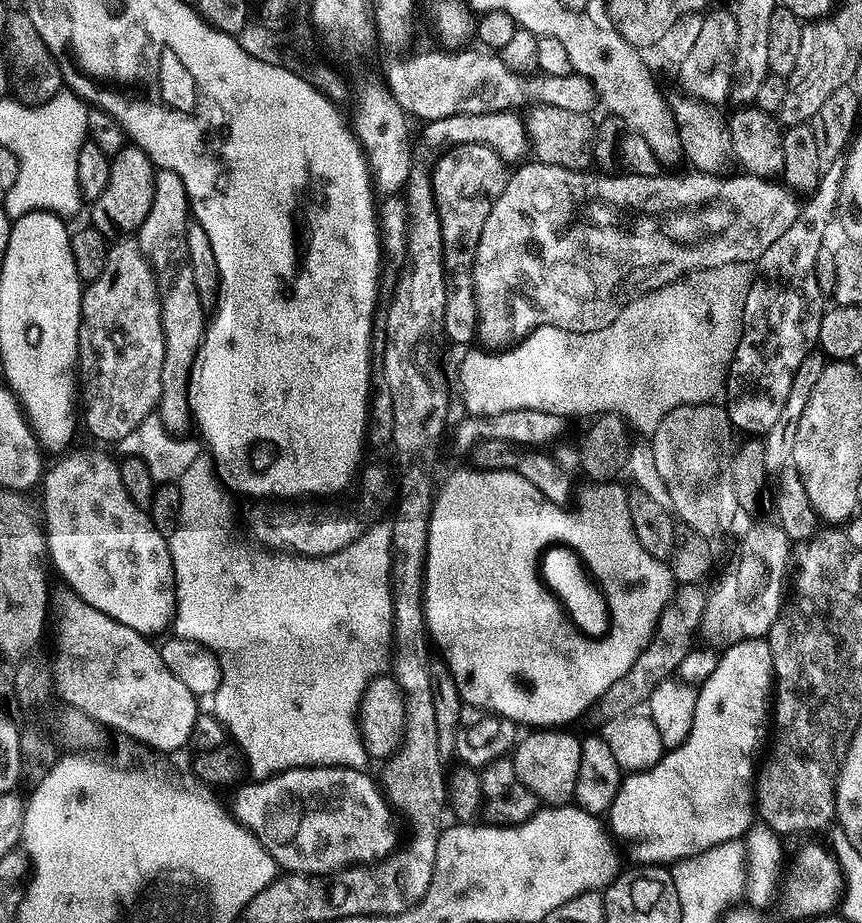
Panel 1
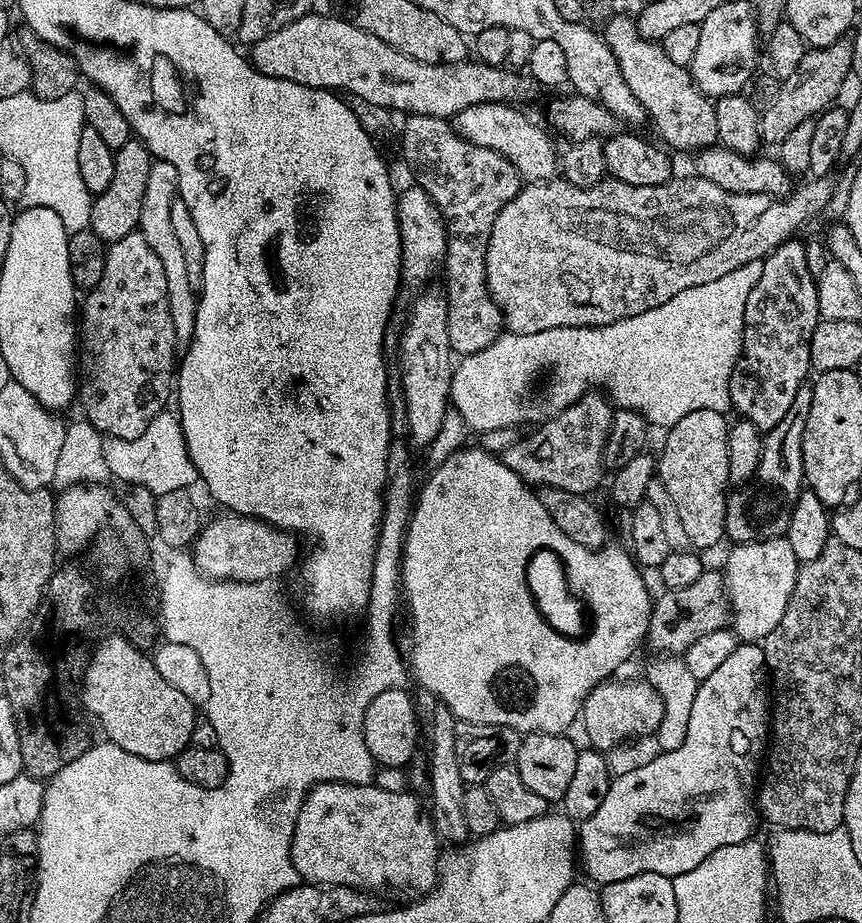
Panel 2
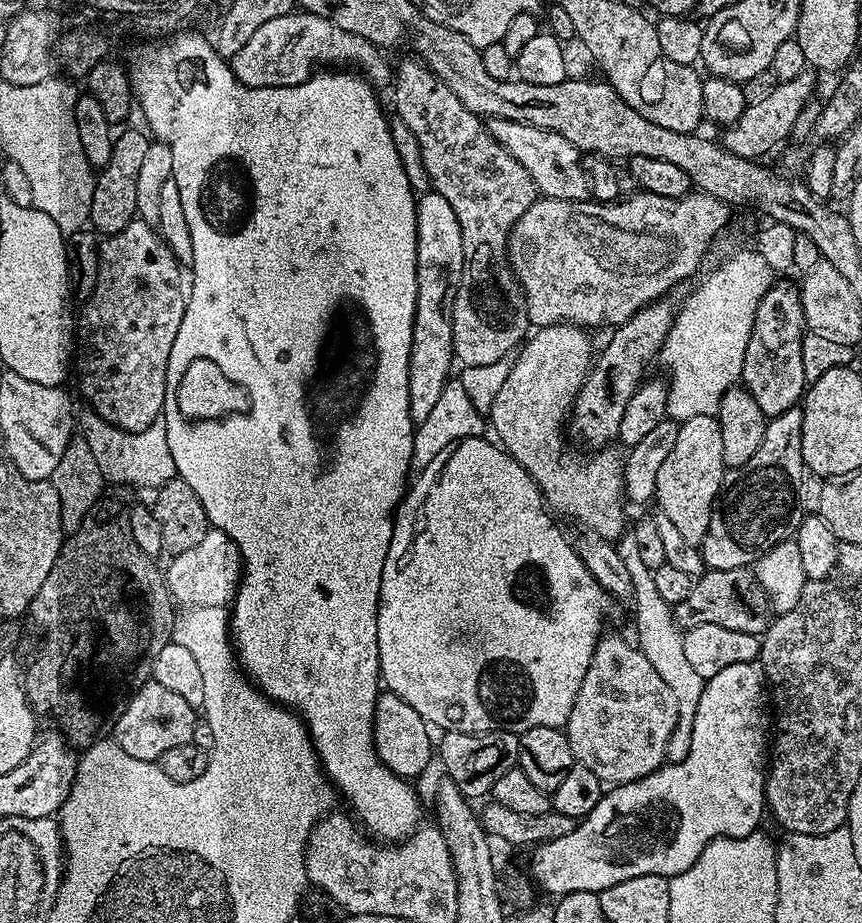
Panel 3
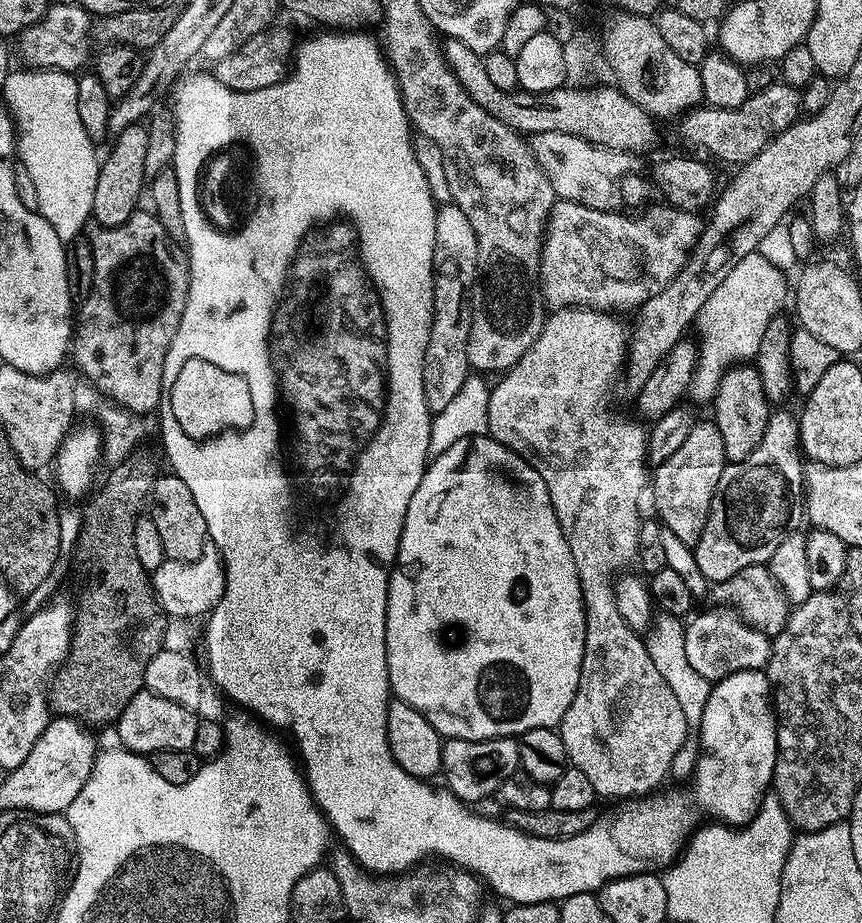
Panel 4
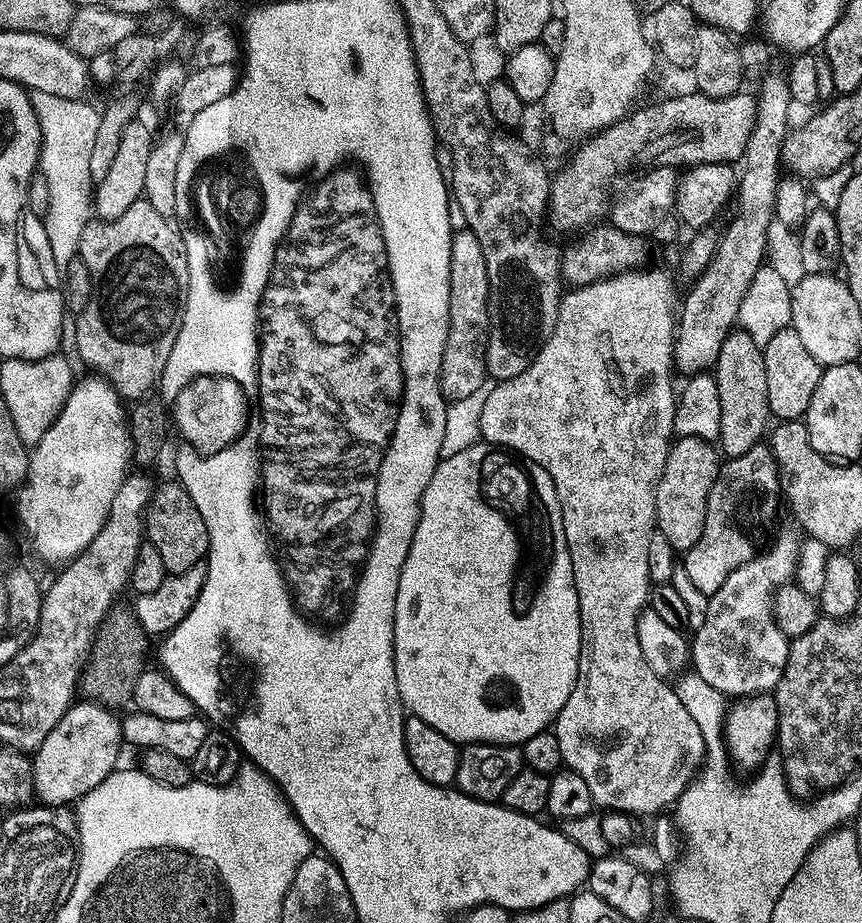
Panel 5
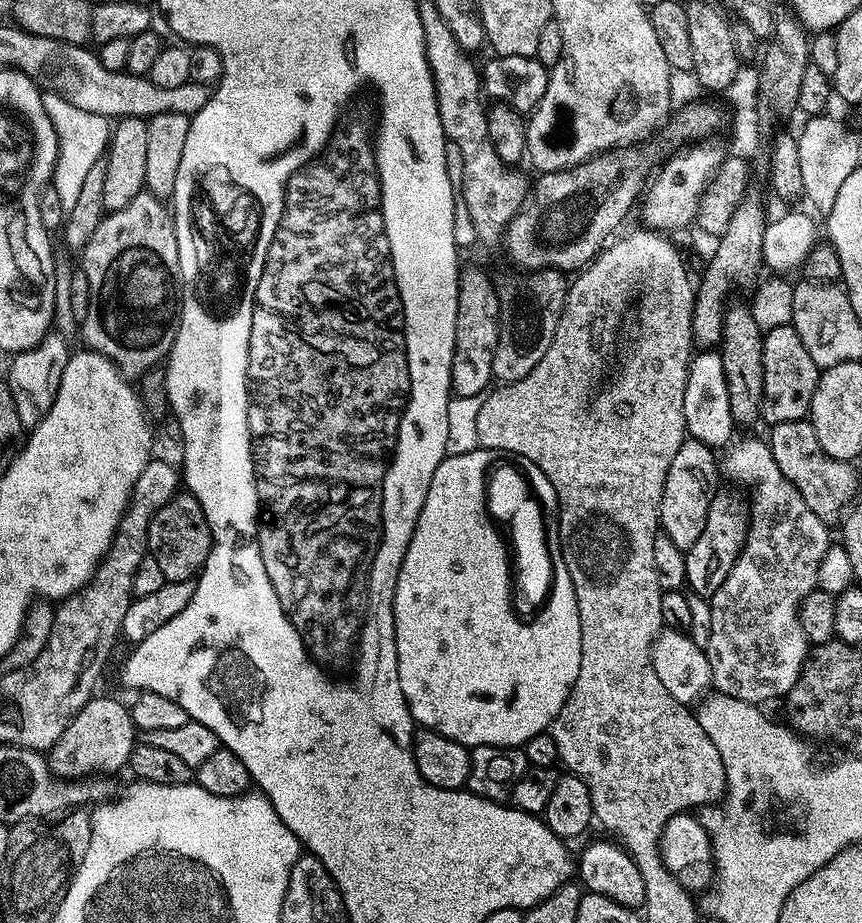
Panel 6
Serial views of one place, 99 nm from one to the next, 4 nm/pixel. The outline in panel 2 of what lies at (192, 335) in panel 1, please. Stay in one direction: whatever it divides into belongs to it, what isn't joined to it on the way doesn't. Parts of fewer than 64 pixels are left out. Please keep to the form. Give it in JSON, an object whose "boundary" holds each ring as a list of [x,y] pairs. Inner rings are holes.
{"boundary":[[[153,159],[150,166],[150,174],[146,177],[146,194],[142,194],[142,214],[140,215],[139,231],[142,238],[150,245],[150,250],[162,258],[162,270],[166,270],[166,290],[168,291],[168,301],[170,302],[170,318],[174,322],[174,334],[177,341],[187,342],[192,339],[194,322],[196,321],[196,305],[198,303],[197,289],[190,282],[190,274],[186,274],[186,257],[182,255],[182,249],[178,243],[177,236],[174,235],[174,225],[170,219],[170,206],[178,199],[178,170],[170,166],[170,162],[165,160]]]}

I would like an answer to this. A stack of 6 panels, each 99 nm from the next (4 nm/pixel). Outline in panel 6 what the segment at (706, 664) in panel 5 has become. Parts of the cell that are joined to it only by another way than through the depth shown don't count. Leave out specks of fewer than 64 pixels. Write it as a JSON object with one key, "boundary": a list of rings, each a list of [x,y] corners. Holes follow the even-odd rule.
{"boundary":[[[763,439],[738,440],[727,449],[728,457],[725,460],[723,457],[722,472],[727,479],[729,476],[740,484],[753,484],[748,540],[730,574],[726,574],[726,582],[722,582],[710,598],[710,638],[706,651],[712,675],[711,687],[747,704],[760,706],[763,700],[772,700],[775,696],[787,697],[788,691],[800,677],[800,670],[810,650],[808,638],[800,626],[800,601],[816,588],[818,566],[822,554],[828,549],[830,537],[829,525],[820,520],[806,506],[806,502],[802,502],[802,494],[798,494],[786,474],[778,470],[778,462],[774,462],[774,454],[767,443]]]}

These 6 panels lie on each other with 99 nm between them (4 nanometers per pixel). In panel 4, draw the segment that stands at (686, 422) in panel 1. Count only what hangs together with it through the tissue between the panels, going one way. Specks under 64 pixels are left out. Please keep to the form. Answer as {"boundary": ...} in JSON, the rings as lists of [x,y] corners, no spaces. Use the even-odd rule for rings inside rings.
{"boundary":[[[701,419],[694,424],[682,446],[670,458],[655,465],[650,480],[650,496],[656,499],[655,515],[659,523],[670,530],[670,534],[678,537],[678,542],[694,546],[702,538],[718,478],[726,475],[727,464],[726,449],[722,447],[718,426],[711,419]]]}

